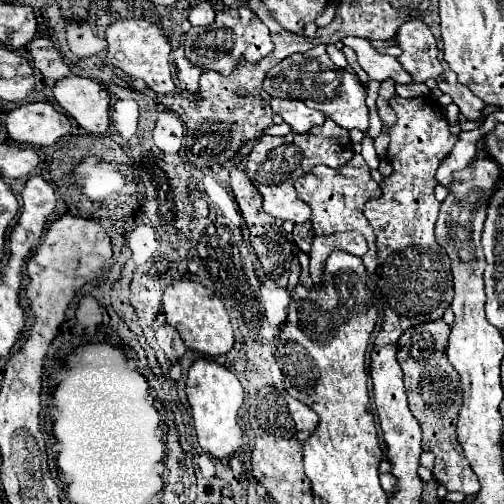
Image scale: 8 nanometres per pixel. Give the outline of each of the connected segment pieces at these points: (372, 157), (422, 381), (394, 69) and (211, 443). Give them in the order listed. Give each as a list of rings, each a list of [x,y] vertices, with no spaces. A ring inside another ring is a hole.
[[[364,138],[364,142],[362,142],[362,156],[364,156],[364,160],[370,164],[372,170],[378,168],[380,160],[378,160],[378,156],[376,156],[376,152],[374,152],[374,144],[372,144],[370,138]]]
[[[444,320],[424,322],[418,324],[416,328],[408,328],[408,332],[400,336],[398,364],[402,366],[404,372],[404,386],[410,410],[422,428],[422,448],[436,456],[434,478],[446,490],[476,494],[480,484],[476,480],[476,474],[472,474],[472,468],[464,458],[464,450],[460,448],[456,436],[456,420],[458,420],[458,408],[462,404],[462,394],[456,370],[450,366],[446,356],[448,336],[450,336],[450,326]]]
[[[346,36],[342,38],[344,46],[352,46],[358,54],[358,64],[362,70],[368,74],[368,78],[382,82],[384,78],[394,78],[396,84],[410,84],[412,78],[410,74],[400,66],[400,62],[394,56],[380,54],[372,48],[370,40],[366,38],[356,38],[356,36]]]
[[[198,358],[188,370],[186,396],[194,416],[198,444],[218,460],[234,456],[244,446],[244,430],[238,424],[238,412],[244,404],[244,388],[236,374],[212,360]]]

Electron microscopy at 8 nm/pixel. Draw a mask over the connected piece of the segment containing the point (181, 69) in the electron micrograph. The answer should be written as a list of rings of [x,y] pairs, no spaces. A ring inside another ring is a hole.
[[[176,58],[174,60],[174,66],[176,66],[176,74],[178,74],[178,80],[184,84],[184,88],[192,94],[198,92],[198,78],[200,78],[200,70],[190,64],[186,58]]]

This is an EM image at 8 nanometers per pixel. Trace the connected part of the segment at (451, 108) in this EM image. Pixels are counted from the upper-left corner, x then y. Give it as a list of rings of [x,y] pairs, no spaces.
[[[451,103],[447,107],[444,108],[444,116],[449,122],[450,132],[453,135],[457,135],[461,132],[459,127],[459,118],[458,114],[460,113],[458,106],[456,104]]]

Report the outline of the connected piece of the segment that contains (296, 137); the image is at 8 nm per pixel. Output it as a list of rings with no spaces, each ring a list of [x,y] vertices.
[[[326,120],[322,126],[310,128],[304,134],[288,134],[288,136],[270,136],[264,134],[254,150],[248,154],[244,166],[248,178],[262,194],[264,212],[278,220],[292,220],[294,224],[308,220],[308,206],[298,198],[294,182],[310,172],[316,164],[330,164],[332,168],[340,168],[354,156],[352,142],[348,138],[348,130],[340,128],[336,122]]]

